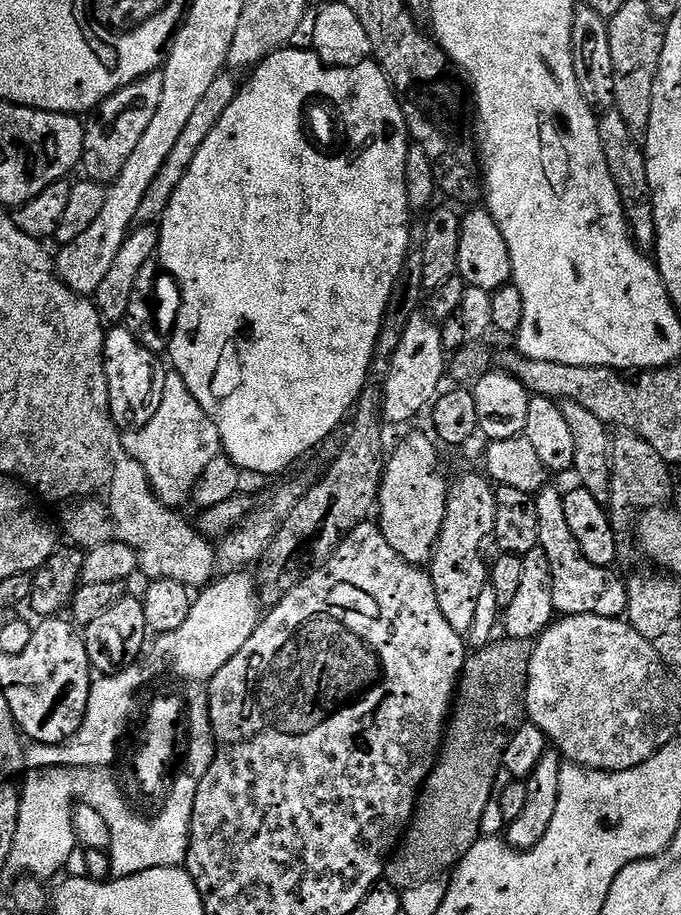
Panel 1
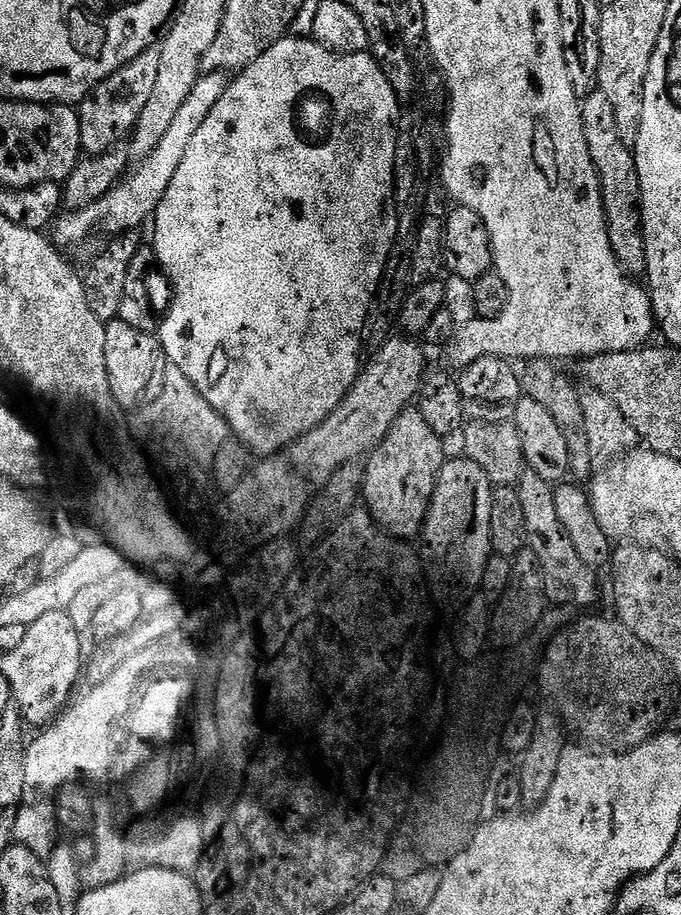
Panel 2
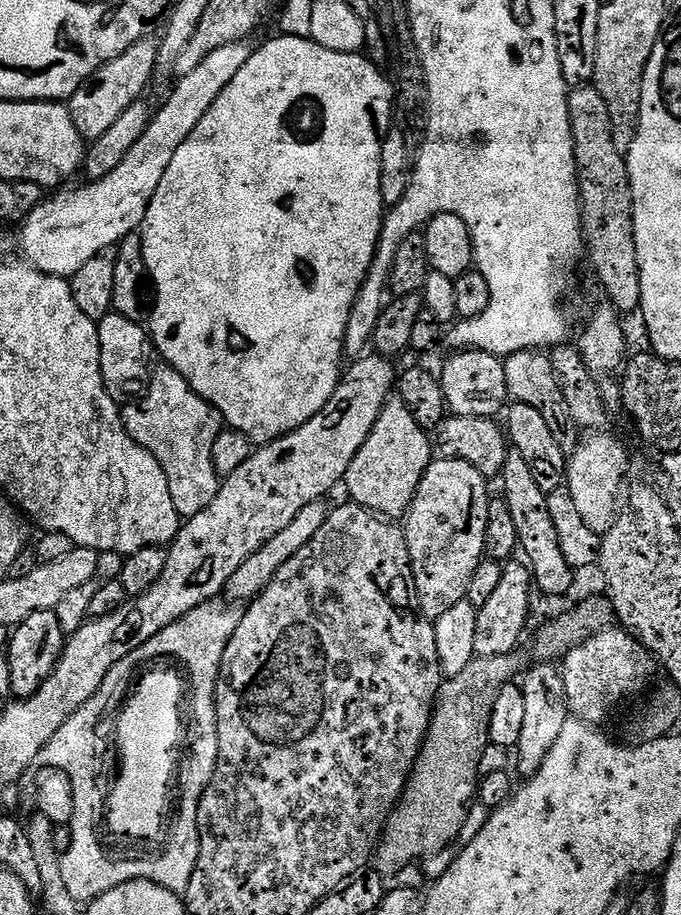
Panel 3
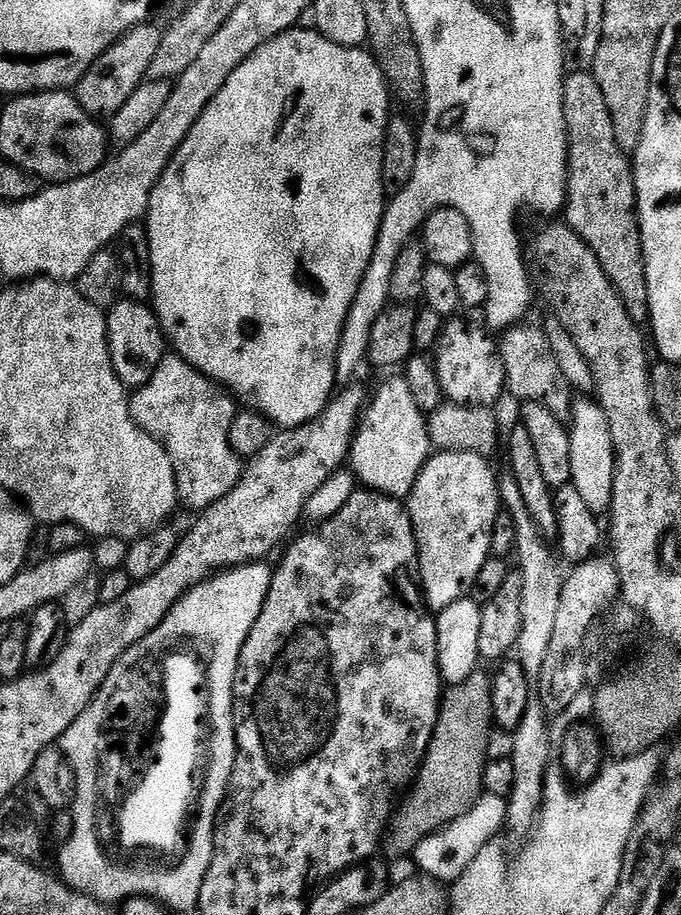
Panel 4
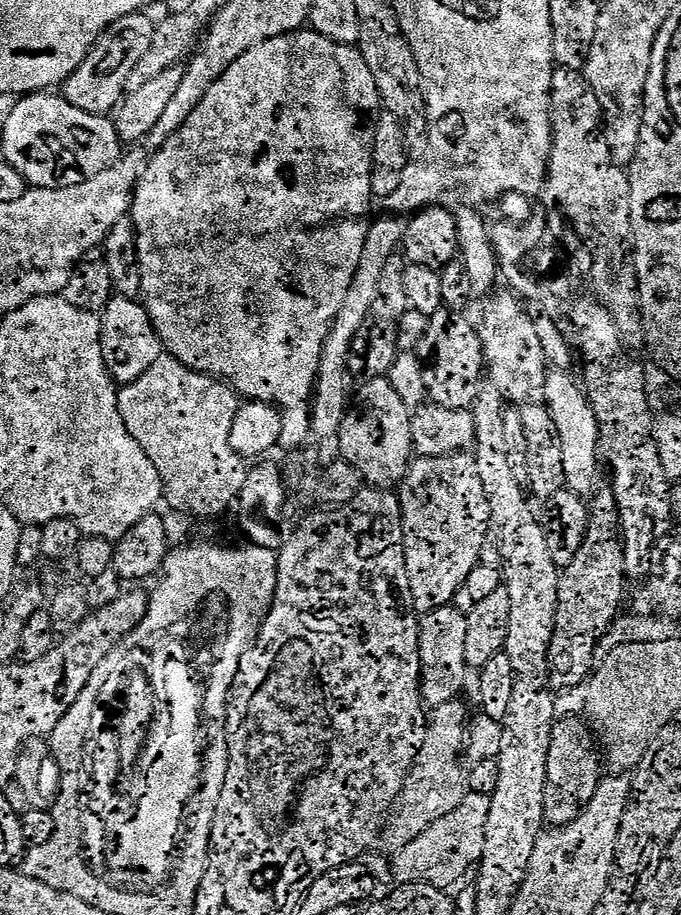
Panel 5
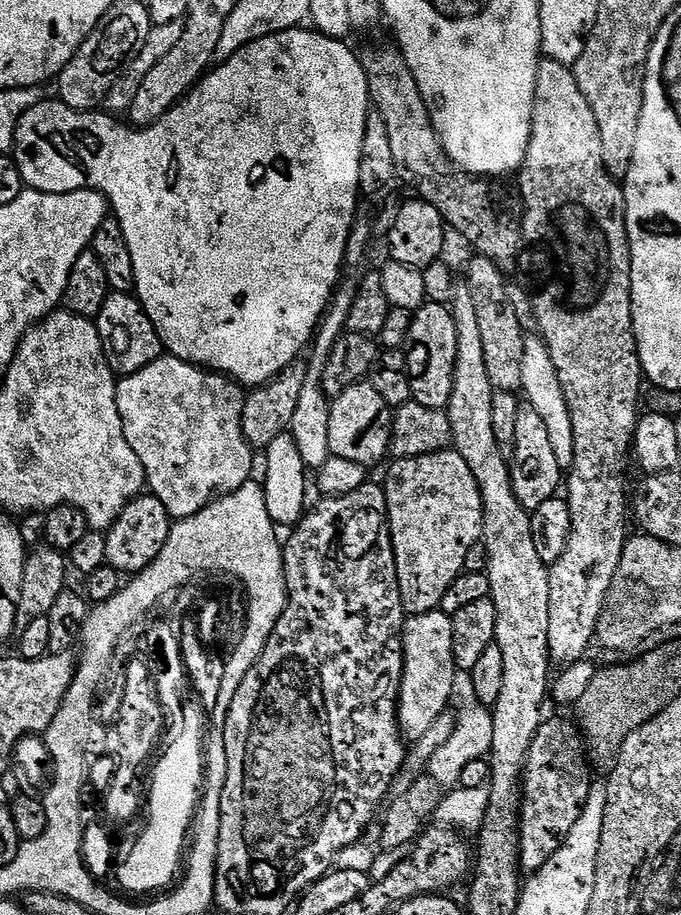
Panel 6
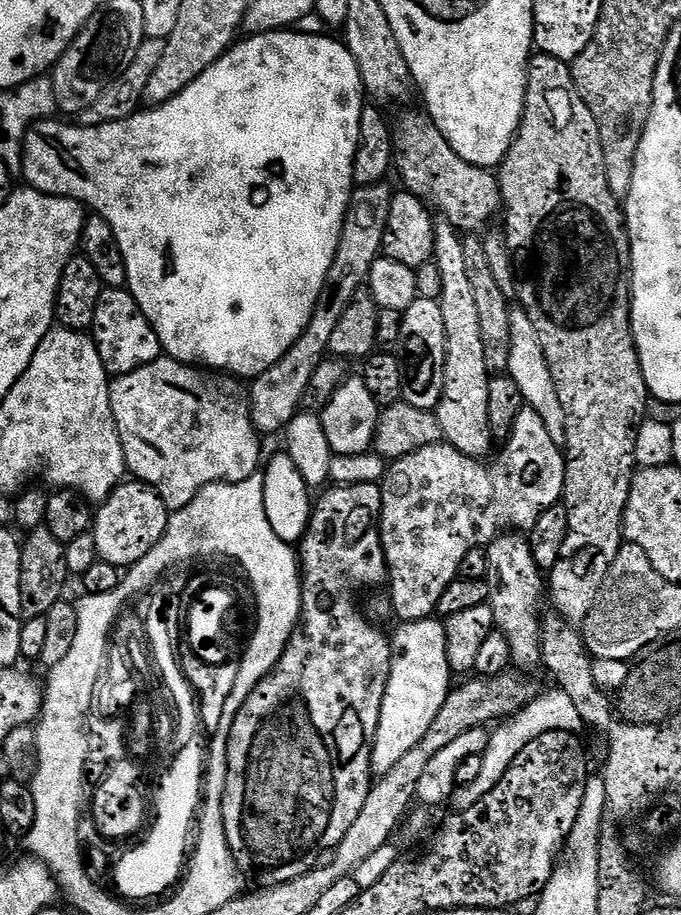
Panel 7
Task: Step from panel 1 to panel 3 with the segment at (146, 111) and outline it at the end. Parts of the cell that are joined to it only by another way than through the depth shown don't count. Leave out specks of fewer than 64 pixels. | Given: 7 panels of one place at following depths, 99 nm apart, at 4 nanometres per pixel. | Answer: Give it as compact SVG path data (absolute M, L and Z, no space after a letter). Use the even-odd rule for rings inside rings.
M152 38L140 40L130 50L118 54L110 62L106 62L95 72L88 81L67 101L66 107L68 113L72 115L72 121L76 127L77 137L85 136L88 142L102 138L130 106L141 103L144 91L148 88L148 83L152 80L156 68L160 64L160 50L157 41Z

